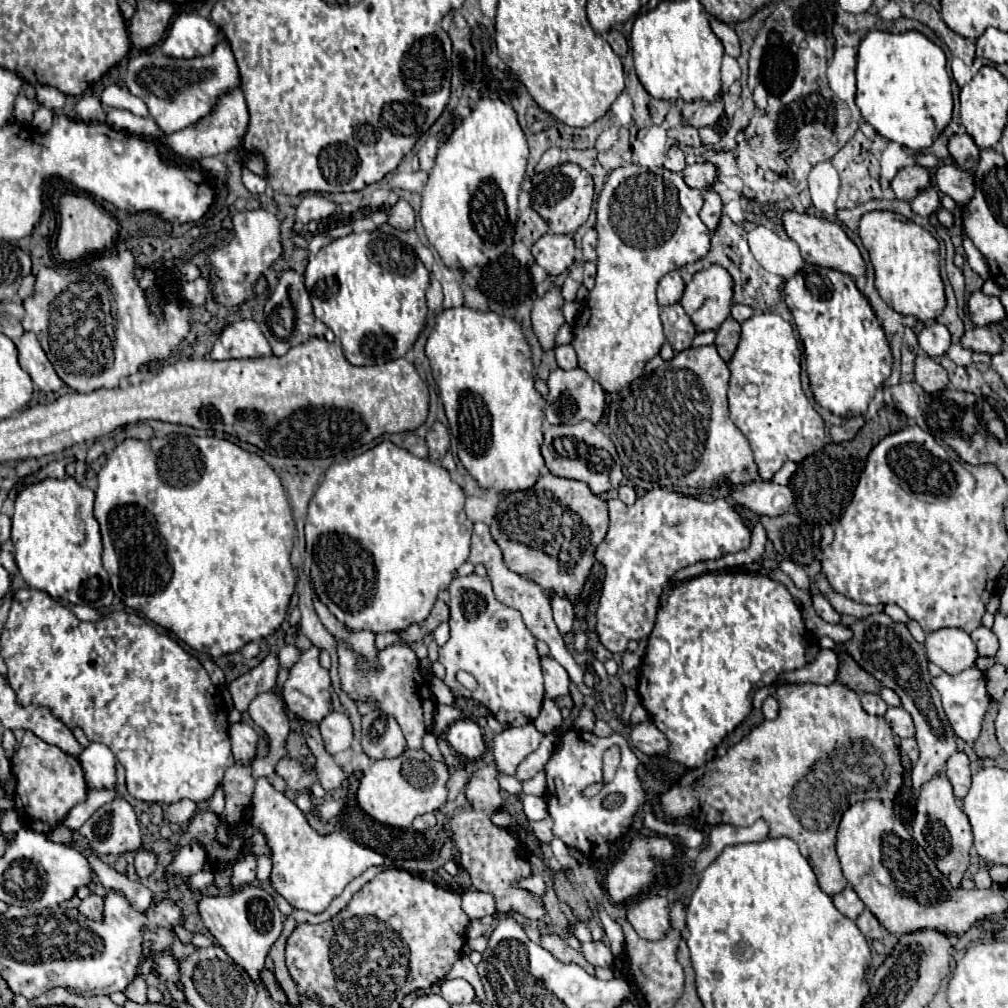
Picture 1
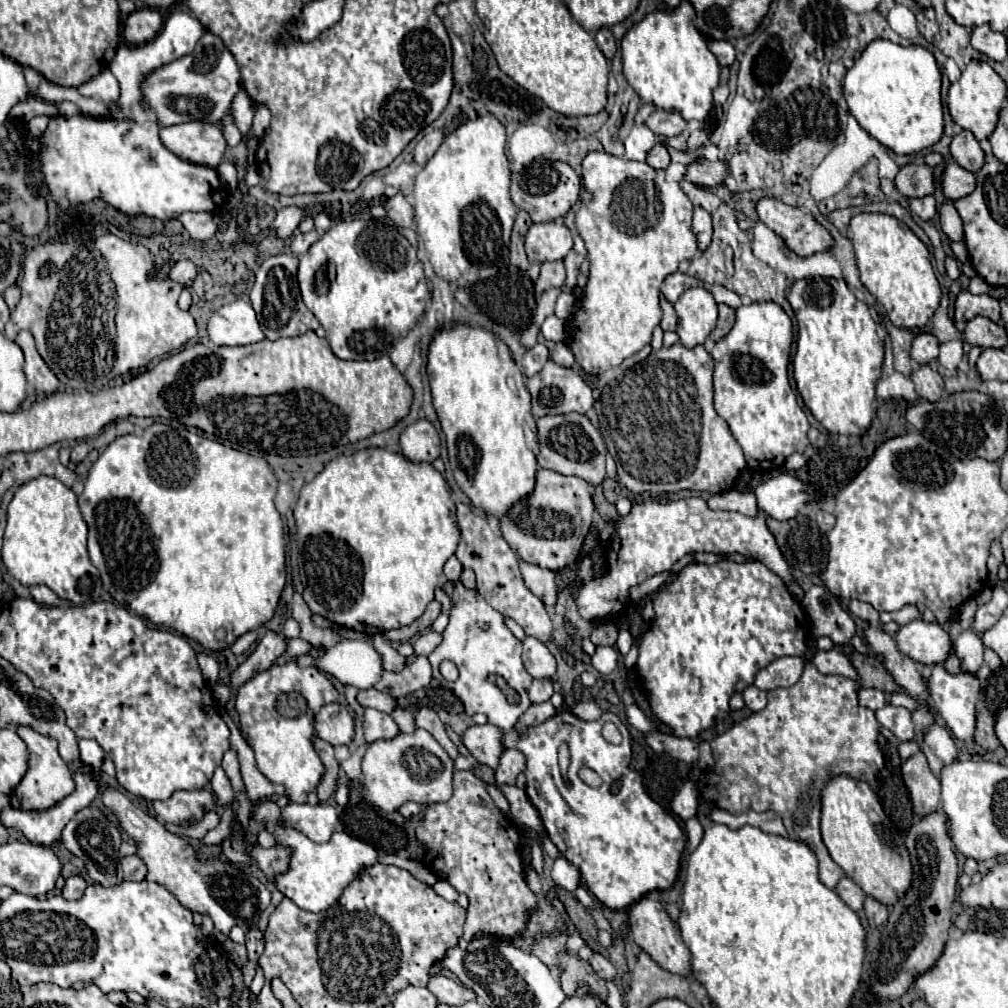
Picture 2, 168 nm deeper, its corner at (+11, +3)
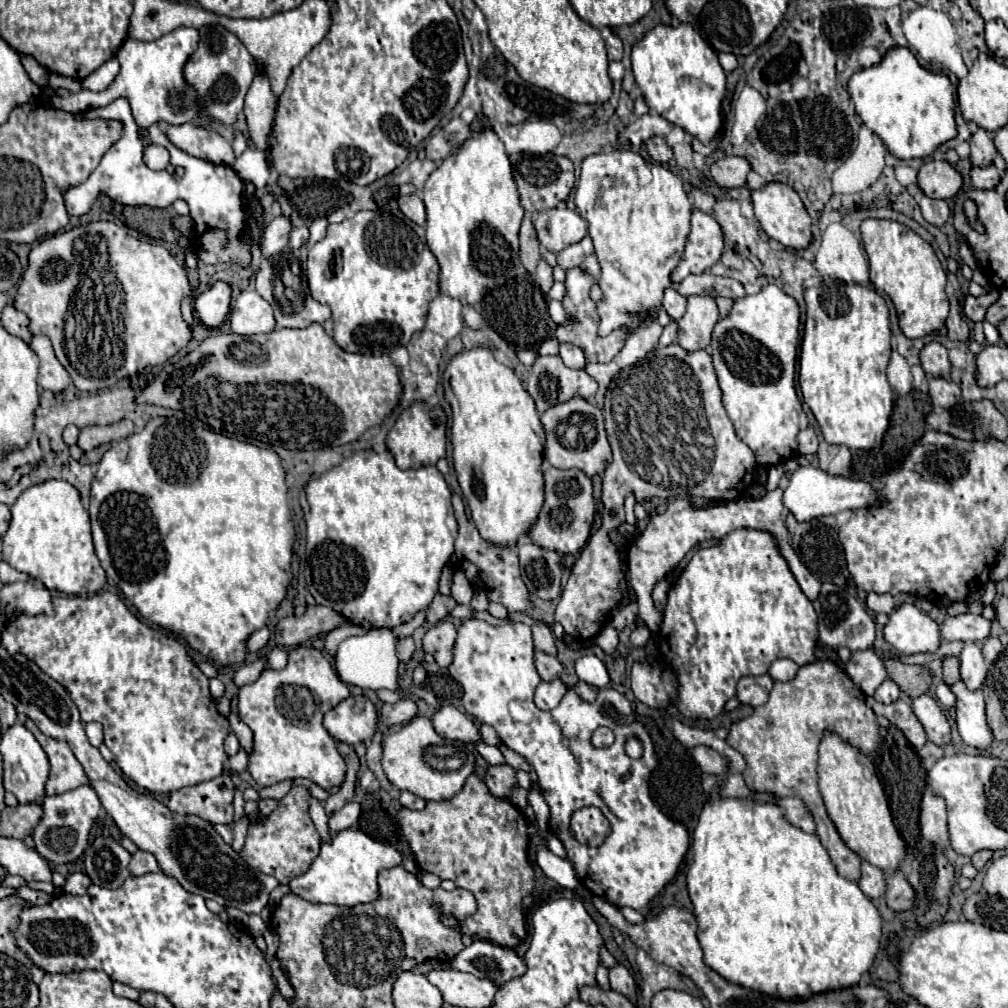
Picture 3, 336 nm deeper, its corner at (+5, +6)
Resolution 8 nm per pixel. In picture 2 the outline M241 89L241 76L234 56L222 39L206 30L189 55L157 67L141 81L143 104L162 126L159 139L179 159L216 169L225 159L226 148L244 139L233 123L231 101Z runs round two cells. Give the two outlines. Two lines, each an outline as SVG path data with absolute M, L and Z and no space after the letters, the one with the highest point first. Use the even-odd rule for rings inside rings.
M208 30L193 52L153 69L141 81L142 105L156 115L158 124L166 127L190 121L221 123L229 148L236 147L244 139L230 114L231 101L240 89L241 76L234 56L222 39Z
M190 121L162 127L159 139L179 159L211 169L224 161L228 148L221 123Z

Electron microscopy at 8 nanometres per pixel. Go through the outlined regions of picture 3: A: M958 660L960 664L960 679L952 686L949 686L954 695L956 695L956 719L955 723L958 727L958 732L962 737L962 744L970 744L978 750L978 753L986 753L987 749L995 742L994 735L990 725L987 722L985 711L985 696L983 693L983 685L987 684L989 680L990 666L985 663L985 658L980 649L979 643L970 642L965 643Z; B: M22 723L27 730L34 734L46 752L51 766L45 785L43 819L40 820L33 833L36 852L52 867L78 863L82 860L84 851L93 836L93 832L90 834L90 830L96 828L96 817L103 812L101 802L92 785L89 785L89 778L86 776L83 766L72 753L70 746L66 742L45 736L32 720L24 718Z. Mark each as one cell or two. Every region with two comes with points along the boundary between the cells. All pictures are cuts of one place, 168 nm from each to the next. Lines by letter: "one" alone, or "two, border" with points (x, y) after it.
A: two, border (961, 679), (969, 690), (982, 689)
B: two, border (88, 785), (79, 785), (61, 794), (45, 797)

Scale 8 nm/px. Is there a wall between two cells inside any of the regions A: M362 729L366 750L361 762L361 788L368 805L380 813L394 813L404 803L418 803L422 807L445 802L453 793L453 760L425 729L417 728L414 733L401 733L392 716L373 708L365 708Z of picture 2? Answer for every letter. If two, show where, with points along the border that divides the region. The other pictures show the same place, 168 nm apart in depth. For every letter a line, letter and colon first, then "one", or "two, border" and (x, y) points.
A: two, border (400, 733), (392, 738), (383, 738), (370, 742), (367, 745)

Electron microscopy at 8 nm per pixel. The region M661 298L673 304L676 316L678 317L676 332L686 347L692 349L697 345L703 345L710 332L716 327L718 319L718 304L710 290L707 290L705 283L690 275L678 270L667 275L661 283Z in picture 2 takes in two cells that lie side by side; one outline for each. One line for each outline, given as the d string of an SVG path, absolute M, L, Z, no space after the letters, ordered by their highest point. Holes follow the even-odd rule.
M678 270L667 275L661 283L661 298L674 304L684 291L694 286L706 286L705 283L695 278L690 278L690 275L682 273Z
M694 286L684 291L673 304L678 317L676 332L686 347L703 345L716 327L718 304L706 286Z

